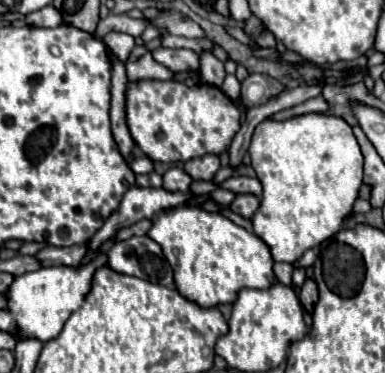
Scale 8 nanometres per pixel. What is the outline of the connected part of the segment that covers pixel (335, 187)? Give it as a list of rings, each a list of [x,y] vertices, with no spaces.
[[[307,113],[287,121],[263,121],[255,127],[249,155],[251,165],[263,185],[261,205],[251,217],[253,233],[265,241],[273,261],[297,261],[307,249],[317,247],[335,235],[343,221],[351,217],[353,205],[363,185],[363,153],[353,129],[343,119]]]

